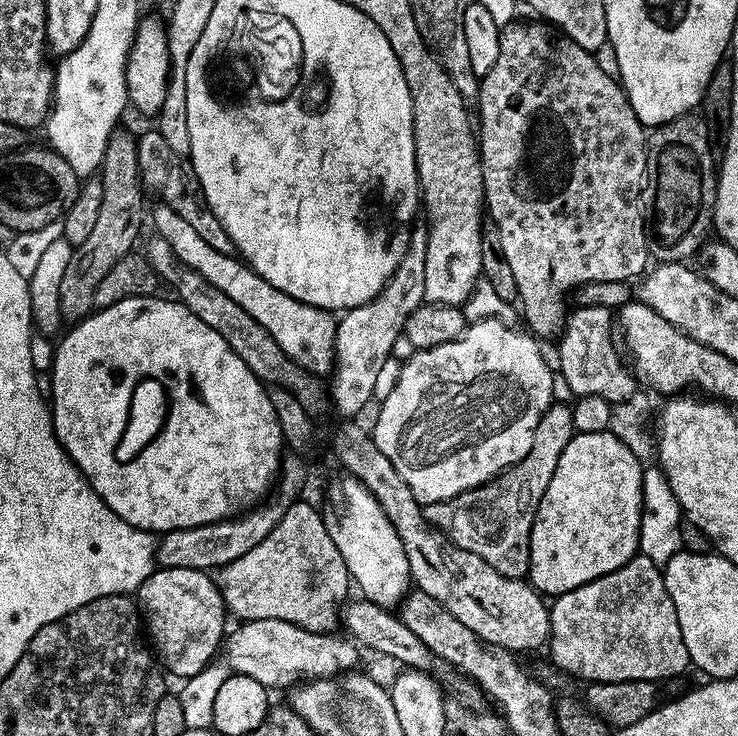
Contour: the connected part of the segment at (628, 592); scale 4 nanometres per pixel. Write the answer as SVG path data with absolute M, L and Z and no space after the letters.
M642 554L632 557L626 566L610 574L602 574L566 594L555 597L550 604L552 618L551 663L565 677L577 676L583 682L605 684L627 680L672 680L690 668L686 642L682 642L682 626L678 626L678 610L664 585L661 565Z

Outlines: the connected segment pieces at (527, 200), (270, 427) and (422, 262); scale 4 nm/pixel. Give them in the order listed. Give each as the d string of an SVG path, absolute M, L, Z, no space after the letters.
M513 22L501 31L500 45L498 46L498 59L494 62L494 66L490 66L488 73L486 73L485 76L479 77L478 80L478 101L480 100L480 120L478 116L478 147L480 150L482 178L484 179L484 203L491 223L496 224L498 226L498 234L502 234L502 250L506 254L506 259L510 262L510 271L514 274L518 304L522 309L522 320L525 320L525 322L529 324L527 327L531 329L537 337L545 338L544 336L553 336L553 338L556 338L563 333L566 327L566 297L572 289L579 286L580 283L590 283L591 280L622 280L628 282L632 280L631 276L636 276L635 278L643 277L646 269L649 267L648 260L650 261L650 241L646 231L646 197L644 195L644 184L648 180L648 136L646 135L644 125L640 123L639 118L636 117L634 110L630 106L628 95L624 93L624 85L620 83L617 77L606 74L606 70L602 70L602 66L598 66L598 62L593 53L587 52L585 48L578 46L573 40L567 38L559 38L560 40L555 40L555 38L548 33L550 28L547 23L535 22L536 24L528 25L520 23L521 22Z
M156 294L128 296L109 308L93 311L83 320L73 323L68 328L69 332L65 331L59 337L60 345L52 356L52 400L50 396L52 425L58 442L76 463L80 473L88 479L90 487L100 495L106 506L110 506L110 510L114 510L114 514L118 514L118 518L153 534L206 526L259 505L269 495L268 487L271 484L273 487L281 471L280 451L286 448L278 414L274 412L265 382L252 373L250 366L246 366L246 362L242 362L234 350L230 350L230 342L226 342L226 338L222 338L214 326L206 326L206 322L202 322L202 318L198 318L198 314L191 312L179 299L159 300L158 297Z
M413 227L406 254L402 262L398 262L398 270L394 270L384 289L370 302L349 308L339 317L336 325L336 359L330 376L330 400L336 403L337 410L344 418L356 418L368 403L373 403L382 362L393 355L395 340L403 333L408 316L425 303L427 241L427 227Z

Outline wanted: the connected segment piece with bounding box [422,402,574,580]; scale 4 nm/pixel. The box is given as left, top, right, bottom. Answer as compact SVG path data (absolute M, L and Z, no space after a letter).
M554 402L542 414L542 422L534 430L534 446L530 446L530 454L522 462L482 486L437 504L423 505L424 517L462 550L470 550L470 554L478 554L478 558L494 566L498 574L524 580L530 566L530 530L538 514L538 502L542 502L542 494L546 494L546 486L554 478L554 466L558 466L558 458L562 458L562 450L566 450L566 442L573 435L571 407Z

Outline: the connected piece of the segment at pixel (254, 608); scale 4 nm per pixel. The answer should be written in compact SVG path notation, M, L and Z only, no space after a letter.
M304 498L297 499L282 514L278 526L249 550L242 558L234 558L226 567L219 569L218 583L224 599L224 607L229 613L237 616L237 621L261 620L274 618L282 622L290 622L294 626L302 626L311 632L335 633L338 621L342 616L342 605L349 599L350 577L346 570L346 562L342 554L338 554L338 546L334 546L334 538L326 530L321 509L307 504Z

